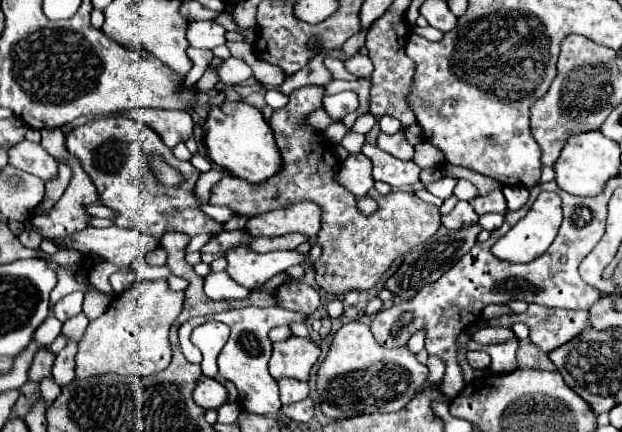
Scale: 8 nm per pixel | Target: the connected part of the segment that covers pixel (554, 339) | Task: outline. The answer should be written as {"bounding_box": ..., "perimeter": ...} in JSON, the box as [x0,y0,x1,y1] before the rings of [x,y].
{"bounding_box":[489,304,591,352],"perimeter":[[[531,304],[527,312],[501,316],[489,320],[489,326],[507,326],[511,328],[515,322],[525,322],[531,328],[531,342],[539,346],[543,352],[553,352],[557,346],[577,338],[583,330],[591,328],[589,312],[581,310],[561,310]]]}

